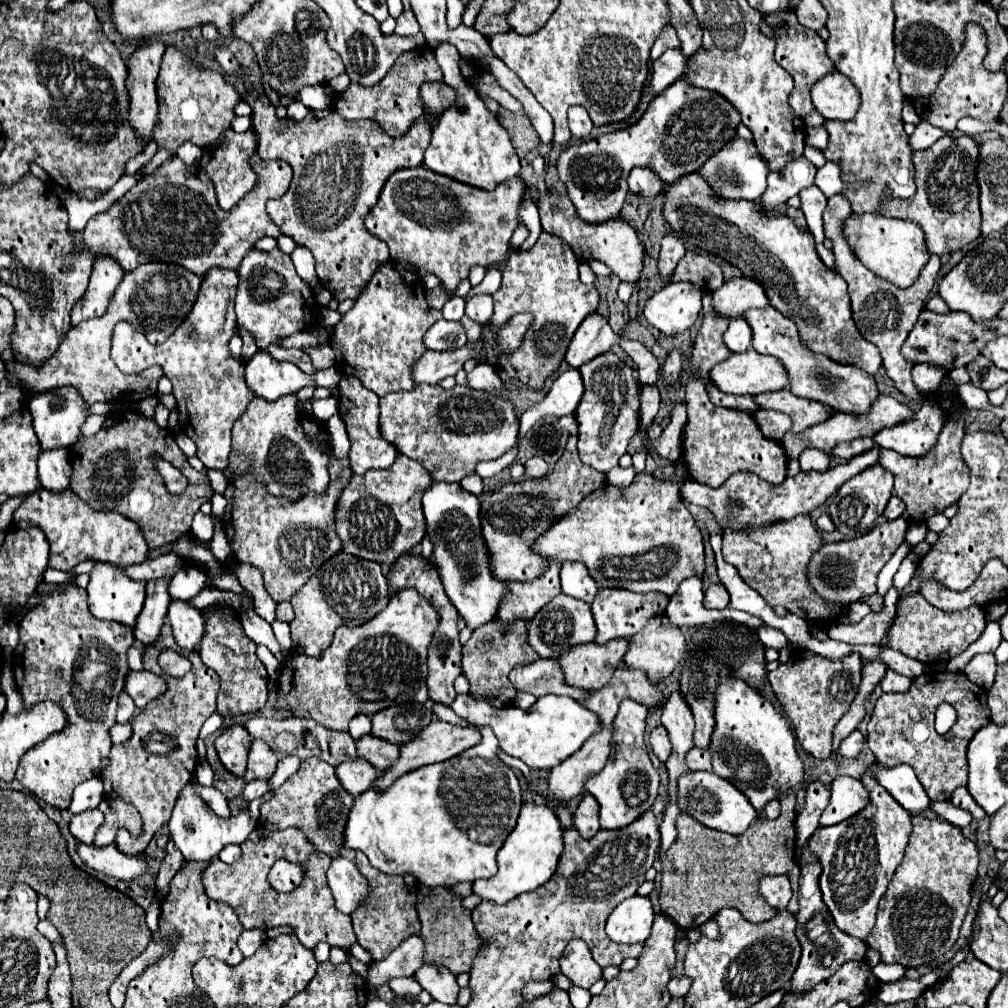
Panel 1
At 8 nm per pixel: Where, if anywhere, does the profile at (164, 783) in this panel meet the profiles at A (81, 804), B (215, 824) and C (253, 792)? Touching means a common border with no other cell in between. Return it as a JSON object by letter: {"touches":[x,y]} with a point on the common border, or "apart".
{"A":{"touches":[102,784]},"B":{"touches":[175,801]},"C":"apart"}

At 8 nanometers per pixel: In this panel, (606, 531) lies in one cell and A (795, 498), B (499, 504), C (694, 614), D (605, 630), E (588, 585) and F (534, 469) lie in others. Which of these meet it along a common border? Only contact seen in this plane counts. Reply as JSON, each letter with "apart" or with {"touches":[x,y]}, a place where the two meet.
{"A":{"touches":[680,492]},"B":{"touches":[561,517]},"C":{"touches":[684,580]},"D":{"touches":[635,591]},"E":{"touches":[585,568]},"F":"apart"}

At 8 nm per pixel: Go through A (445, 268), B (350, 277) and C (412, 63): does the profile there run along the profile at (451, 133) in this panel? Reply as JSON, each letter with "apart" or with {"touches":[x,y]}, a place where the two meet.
{"A":{"touches":[465,183]},"B":{"touches":[439,115]},"C":{"touches":[438,64]}}

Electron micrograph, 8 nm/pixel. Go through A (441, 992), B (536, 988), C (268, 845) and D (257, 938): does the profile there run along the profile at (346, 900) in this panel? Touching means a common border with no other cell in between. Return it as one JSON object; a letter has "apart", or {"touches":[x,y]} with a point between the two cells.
{"A":"apart","B":"apart","C":{"touches":[332,892]},"D":"apart"}

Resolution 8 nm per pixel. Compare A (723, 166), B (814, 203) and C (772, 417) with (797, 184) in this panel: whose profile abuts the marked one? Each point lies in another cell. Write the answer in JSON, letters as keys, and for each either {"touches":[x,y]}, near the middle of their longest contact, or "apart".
{"A":{"touches":[766,185]},"B":{"touches":[805,187]},"C":"apart"}

